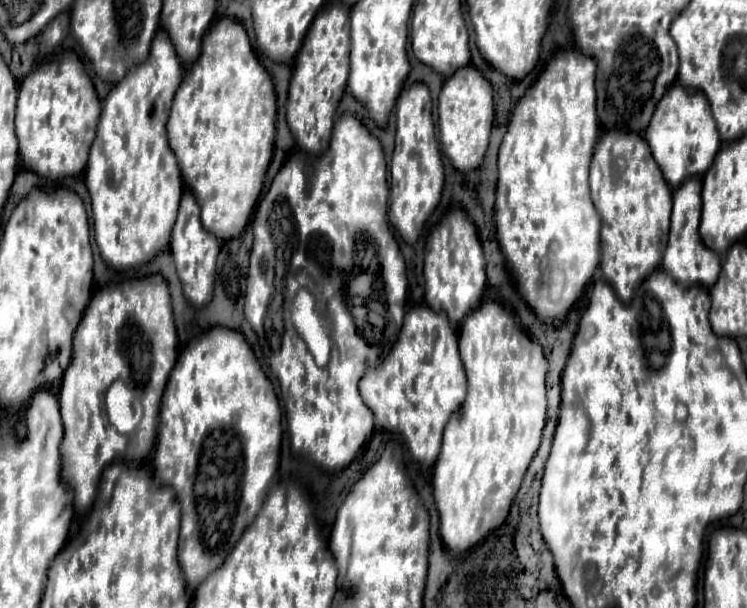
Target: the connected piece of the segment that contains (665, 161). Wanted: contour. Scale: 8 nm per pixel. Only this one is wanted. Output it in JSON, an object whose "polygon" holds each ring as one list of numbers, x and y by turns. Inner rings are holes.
{"polygon":[[678,82,672,84,662,102,658,102,644,138,672,188,678,188,686,178,702,176,720,150,720,134,704,94,688,94]]}

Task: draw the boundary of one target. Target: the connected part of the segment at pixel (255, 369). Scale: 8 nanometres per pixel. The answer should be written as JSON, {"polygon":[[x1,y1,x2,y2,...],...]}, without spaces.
{"polygon":[[214,328,180,354,162,396,154,478,162,486,172,486,178,492,178,502,182,506,178,562,190,592,204,582,210,572,222,566,226,554,230,554,246,526,254,522,262,508,278,468,282,440,280,418,280,404,274,386,260,370,252,348,240,332]]}

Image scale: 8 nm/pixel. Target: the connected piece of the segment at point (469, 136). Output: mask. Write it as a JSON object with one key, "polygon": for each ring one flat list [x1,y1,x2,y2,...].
{"polygon":[[466,66,446,78,438,96,438,130,442,152,450,158,458,172,476,170,486,154,488,138,494,122,494,92,492,86,474,66]]}

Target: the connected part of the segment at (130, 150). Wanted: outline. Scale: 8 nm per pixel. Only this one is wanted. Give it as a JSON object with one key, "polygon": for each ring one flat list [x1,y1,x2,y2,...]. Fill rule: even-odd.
{"polygon":[[160,30,152,42,148,60,130,70,130,74,110,90,102,104,98,132,90,148,90,160,86,168,86,188,92,200,94,236,100,256,104,264,114,270,140,268,170,248,170,234,182,196,182,176,174,152,168,146,166,118,170,114,174,90,178,88,178,82,182,82,182,74,184,68,174,54,174,46,170,38,166,38,166,34]]}

